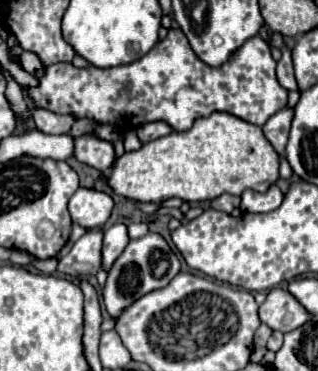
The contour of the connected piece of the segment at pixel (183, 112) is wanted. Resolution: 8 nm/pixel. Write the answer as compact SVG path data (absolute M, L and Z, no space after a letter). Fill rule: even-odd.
M169 30L167 38L159 42L149 54L145 54L141 60L135 60L127 66L117 66L117 68L75 68L73 64L59 62L47 66L47 72L39 80L37 88L29 88L31 98L35 100L37 106L47 108L55 114L75 114L77 118L93 118L99 124L117 124L121 132L135 130L141 124L155 122L155 120L165 120L173 130L189 130L197 118L205 118L215 110L229 112L245 122L251 122L255 126L263 126L275 112L287 106L287 90L283 90L275 78L275 60L271 56L269 44L261 38L255 36L249 42L245 42L229 62L225 62L219 68L211 68L203 64L195 52L191 50L185 34L181 30Z

